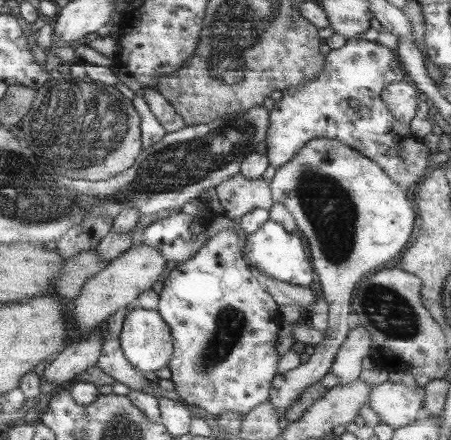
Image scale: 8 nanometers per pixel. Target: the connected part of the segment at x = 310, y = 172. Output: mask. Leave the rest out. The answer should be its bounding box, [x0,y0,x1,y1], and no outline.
[269,138,414,415]

